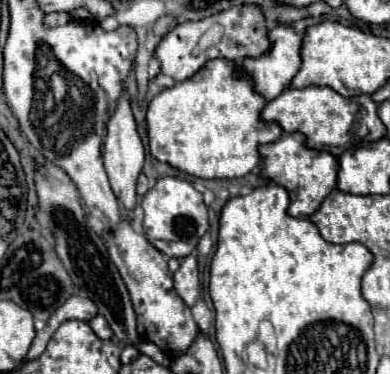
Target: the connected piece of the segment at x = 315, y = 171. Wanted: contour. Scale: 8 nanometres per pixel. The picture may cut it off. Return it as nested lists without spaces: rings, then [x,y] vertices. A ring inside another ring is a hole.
[[[284,133],[278,141],[260,147],[262,155],[262,175],[282,185],[290,195],[292,217],[310,217],[326,199],[330,191],[336,189],[338,181],[338,159],[328,151],[316,151],[306,145],[306,137],[302,133]]]

